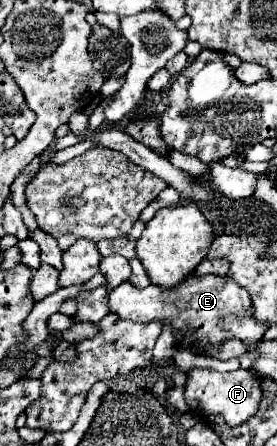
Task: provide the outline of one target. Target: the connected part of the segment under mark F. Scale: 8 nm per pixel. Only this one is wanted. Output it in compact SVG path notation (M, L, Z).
M189 370L187 372L187 388L185 400L191 404L195 412L201 414L221 414L229 426L241 426L247 422L261 404L261 384L253 378L249 370L235 372L213 372L213 370Z

